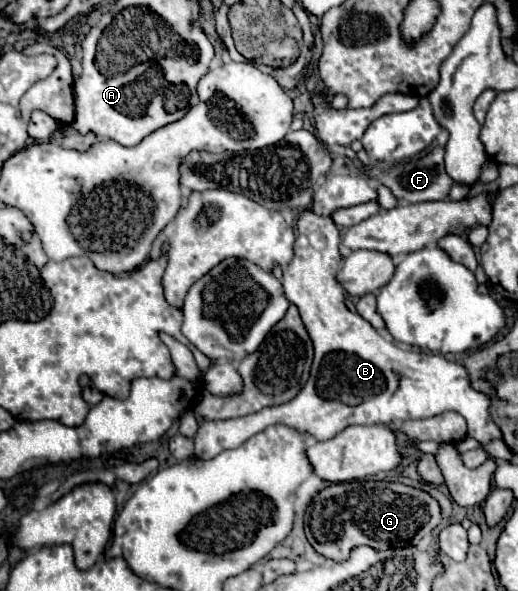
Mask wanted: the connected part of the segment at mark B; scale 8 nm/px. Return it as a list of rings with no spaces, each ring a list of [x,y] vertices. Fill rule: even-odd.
[[[309,209],[299,215],[297,231],[295,257],[283,271],[281,283],[285,297],[299,307],[307,333],[315,343],[311,377],[299,395],[283,405],[265,407],[263,411],[237,419],[201,423],[195,455],[201,459],[215,457],[221,451],[239,447],[255,433],[277,423],[295,427],[297,431],[311,433],[315,439],[325,441],[349,425],[387,425],[393,421],[435,417],[445,411],[457,411],[465,417],[467,437],[473,437],[479,443],[499,439],[501,431],[489,415],[491,397],[471,387],[469,373],[461,361],[449,361],[443,355],[429,355],[417,349],[395,347],[395,343],[383,339],[361,315],[355,315],[345,307],[345,291],[335,279],[335,273],[341,267],[341,235],[333,219]],[[349,395],[363,395],[363,401],[347,405],[345,397]]]

